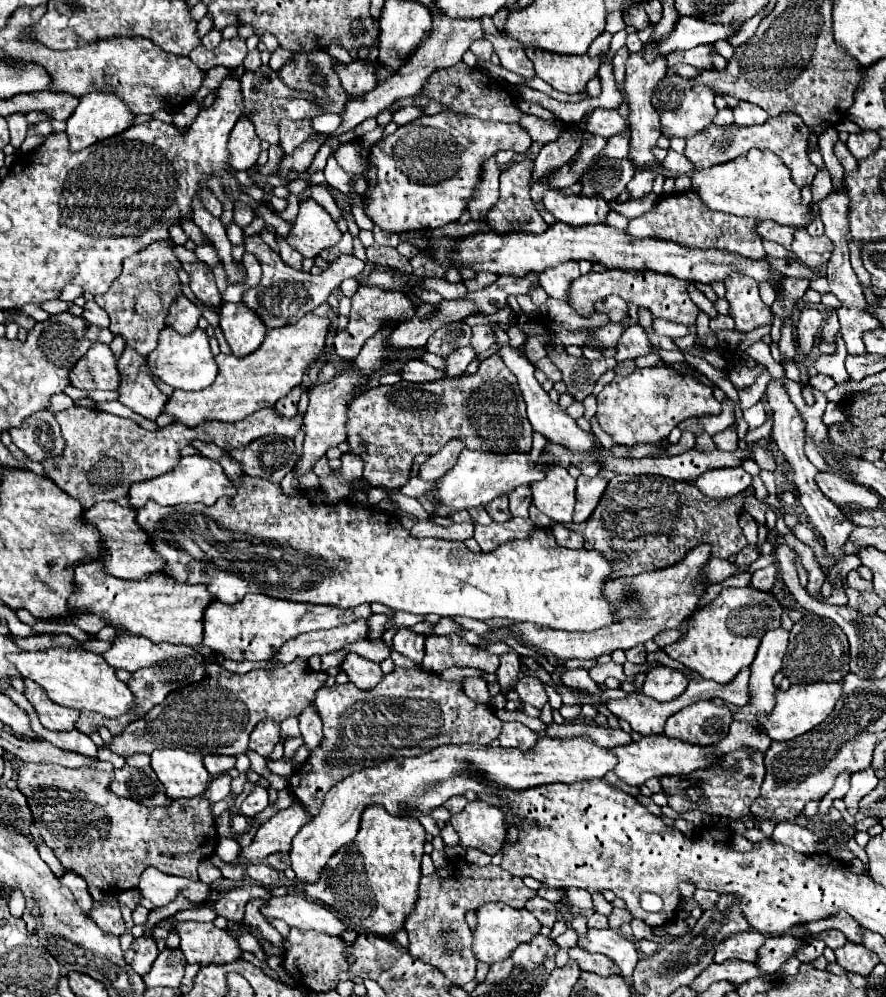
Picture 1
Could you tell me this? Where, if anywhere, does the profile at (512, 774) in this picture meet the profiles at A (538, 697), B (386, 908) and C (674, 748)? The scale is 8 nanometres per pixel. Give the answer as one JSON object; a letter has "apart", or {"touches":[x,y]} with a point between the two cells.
{"A":"apart","B":{"touches":[353,839]},"C":{"touches":[615,756]}}

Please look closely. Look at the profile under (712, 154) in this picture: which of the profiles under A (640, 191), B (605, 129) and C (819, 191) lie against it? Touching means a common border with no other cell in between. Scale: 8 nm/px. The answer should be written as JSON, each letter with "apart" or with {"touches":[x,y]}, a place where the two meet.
{"A":"apart","B":"apart","C":{"touches":[814,176]}}

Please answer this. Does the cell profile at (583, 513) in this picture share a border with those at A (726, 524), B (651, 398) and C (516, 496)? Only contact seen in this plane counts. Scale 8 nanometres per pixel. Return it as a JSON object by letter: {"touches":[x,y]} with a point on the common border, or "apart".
{"A":{"touches":[595,507]},"B":"apart","C":"apart"}

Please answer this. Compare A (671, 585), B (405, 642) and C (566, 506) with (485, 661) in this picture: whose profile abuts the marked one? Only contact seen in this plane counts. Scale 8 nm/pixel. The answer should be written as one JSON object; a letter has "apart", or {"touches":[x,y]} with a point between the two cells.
{"A":{"touches":[479,649]},"B":{"touches":[424,650]},"C":"apart"}

